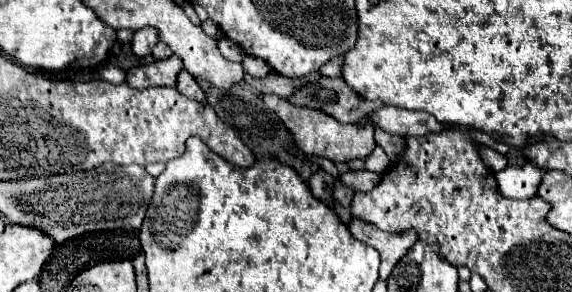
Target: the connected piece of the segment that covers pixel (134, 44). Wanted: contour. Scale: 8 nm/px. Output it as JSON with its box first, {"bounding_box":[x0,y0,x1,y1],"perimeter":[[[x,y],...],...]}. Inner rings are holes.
{"bounding_box":[131,27,157,57],"perimeter":[[[145,27],[145,29],[139,29],[133,33],[133,39],[131,39],[131,51],[137,55],[137,57],[145,57],[145,55],[151,55],[151,49],[155,47],[157,43],[157,29],[153,27]]]}

